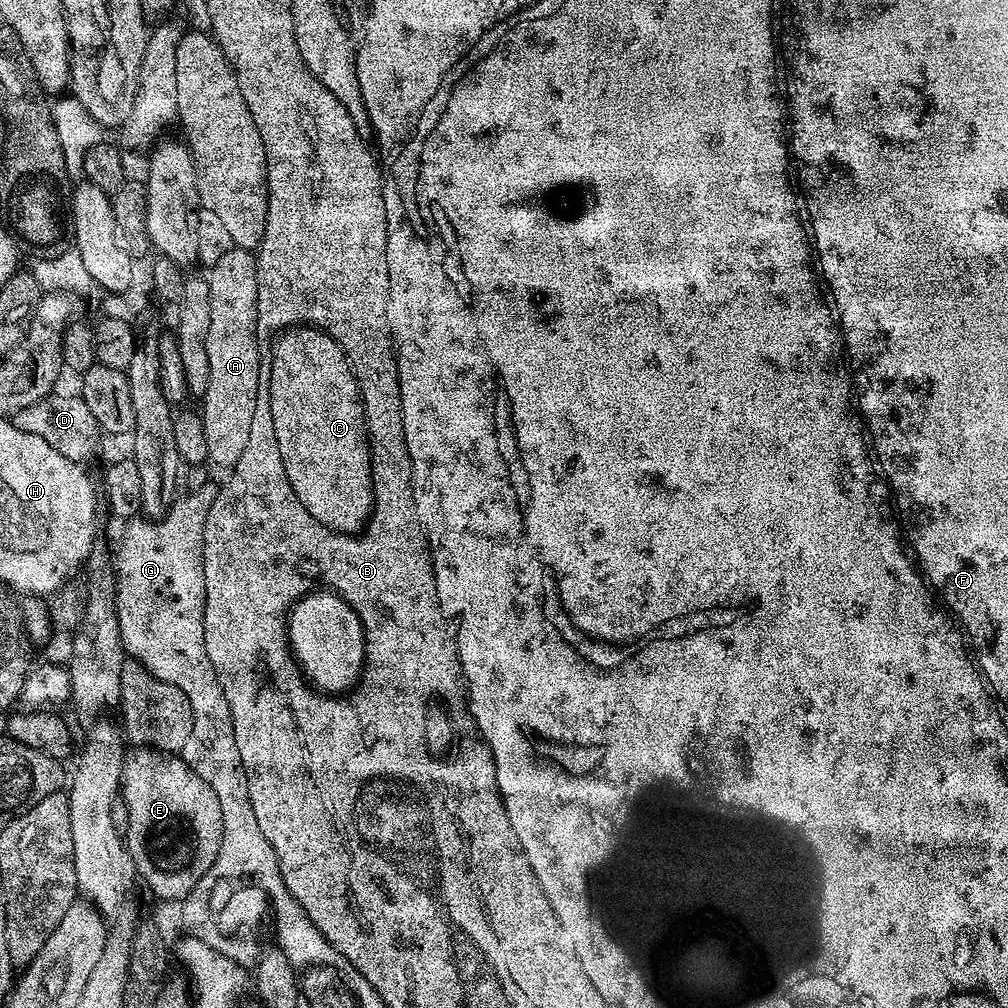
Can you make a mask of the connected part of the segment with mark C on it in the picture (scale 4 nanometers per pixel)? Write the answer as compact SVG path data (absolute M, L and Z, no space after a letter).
M293 326L277 335L274 340L276 349L270 353L272 369L270 370L270 412L274 418L274 436L278 438L278 450L282 454L282 462L286 470L285 479L290 482L292 495L297 496L302 506L319 524L324 524L336 534L356 534L369 523L372 506L378 498L372 493L372 450L368 438L368 425L364 414L362 385L356 378L354 365L348 353L340 347L340 343L325 329L319 326Z

